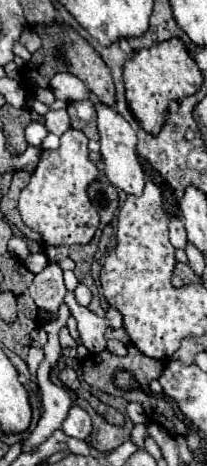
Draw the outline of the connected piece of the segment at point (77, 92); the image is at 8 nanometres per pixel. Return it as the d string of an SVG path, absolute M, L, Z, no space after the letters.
M56 73L50 81L50 89L56 95L56 99L68 103L90 99L90 91L86 89L86 85L72 73Z

